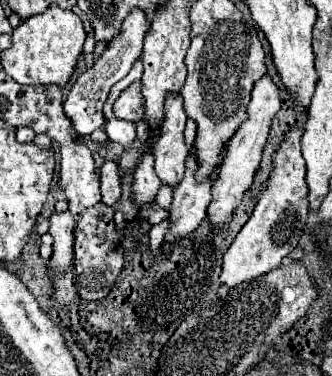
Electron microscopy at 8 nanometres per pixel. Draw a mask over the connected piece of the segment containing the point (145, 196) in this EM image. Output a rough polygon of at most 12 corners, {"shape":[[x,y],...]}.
{"shape":[[151,150],[135,170],[133,200],[153,202],[161,180]]}

